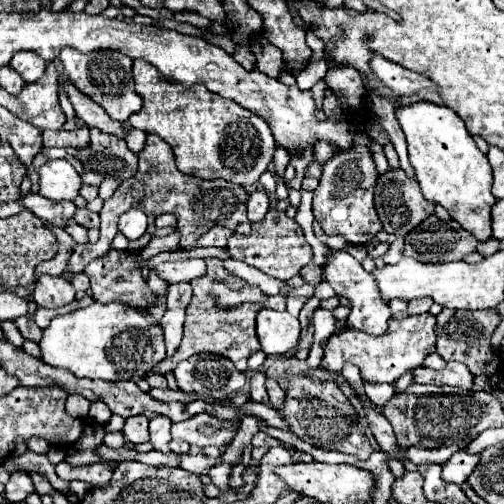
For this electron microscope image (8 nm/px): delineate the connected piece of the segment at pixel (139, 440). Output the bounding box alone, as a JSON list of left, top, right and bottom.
[125,416,149,444]

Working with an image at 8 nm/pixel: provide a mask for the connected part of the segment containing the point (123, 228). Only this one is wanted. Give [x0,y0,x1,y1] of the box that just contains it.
[119,210,147,240]

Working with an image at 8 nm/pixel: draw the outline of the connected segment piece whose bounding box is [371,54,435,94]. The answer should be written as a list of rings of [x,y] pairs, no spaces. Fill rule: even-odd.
[[[377,54],[371,60],[371,70],[395,94],[413,94],[423,88],[435,88],[435,84],[429,78],[423,78],[421,74],[411,72],[411,70],[407,70],[395,62],[389,62]]]

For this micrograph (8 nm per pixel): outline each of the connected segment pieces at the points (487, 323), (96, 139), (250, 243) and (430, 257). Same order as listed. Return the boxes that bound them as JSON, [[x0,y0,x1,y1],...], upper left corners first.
[[437,308,501,376],[79,128,137,182],[227,210,313,280],[403,214,477,262]]

